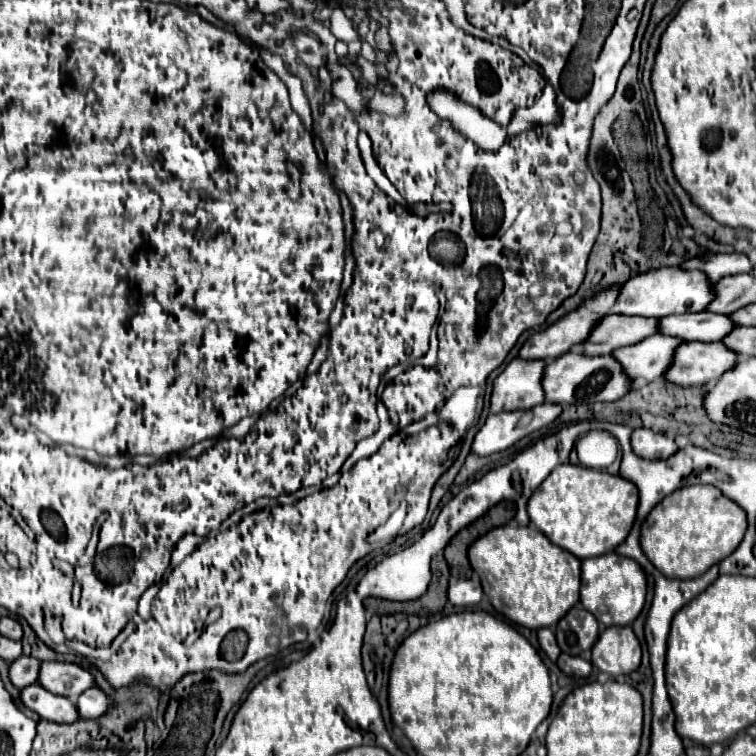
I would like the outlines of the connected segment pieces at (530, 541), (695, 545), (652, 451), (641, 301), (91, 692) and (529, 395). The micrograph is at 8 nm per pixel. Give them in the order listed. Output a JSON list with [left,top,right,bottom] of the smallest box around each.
[[469,525,581,627],[641,485,747,579],[631,429,679,459],[617,267,715,317],[77,687,111,719],[491,357,545,411]]

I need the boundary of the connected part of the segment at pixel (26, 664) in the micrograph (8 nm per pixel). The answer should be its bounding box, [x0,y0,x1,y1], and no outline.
[9,657,39,689]

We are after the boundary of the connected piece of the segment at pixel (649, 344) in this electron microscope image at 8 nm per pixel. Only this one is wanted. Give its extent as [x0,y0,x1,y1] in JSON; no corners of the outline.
[613,335,679,381]

